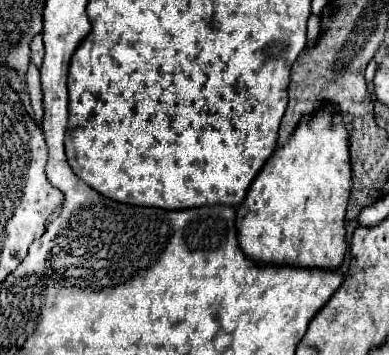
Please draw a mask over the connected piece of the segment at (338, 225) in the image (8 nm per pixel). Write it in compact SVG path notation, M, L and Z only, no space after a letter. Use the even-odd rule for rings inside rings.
M323 104L317 108L317 114L301 118L299 126L285 140L285 144L271 154L271 158L265 162L265 166L249 186L243 204L237 208L237 232L243 252L261 264L291 264L323 270L339 268L347 250L345 210L349 202L351 182L353 174L349 132L333 104Z

